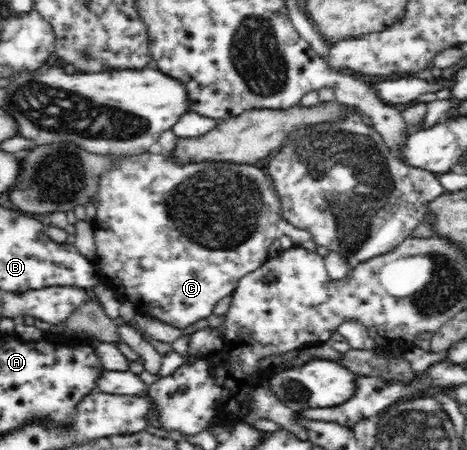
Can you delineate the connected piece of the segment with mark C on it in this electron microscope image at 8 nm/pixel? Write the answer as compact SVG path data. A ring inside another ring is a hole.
M144 152L140 155L117 158L113 161L111 170L99 180L99 185L95 200L97 211L93 220L97 249L95 268L100 273L103 283L116 293L121 302L129 301L137 313L153 317L175 328L184 329L199 320L208 320L216 304L225 296L231 295L237 288L241 277L265 264L265 261L270 258L268 248L280 235L278 223L282 220L281 203L277 198L276 190L272 188L272 181L268 179L262 166L240 165L225 161L181 164L174 162L173 158L166 158L163 153Z

